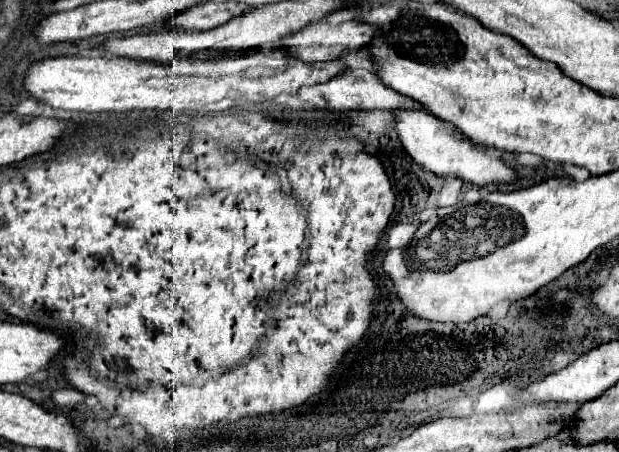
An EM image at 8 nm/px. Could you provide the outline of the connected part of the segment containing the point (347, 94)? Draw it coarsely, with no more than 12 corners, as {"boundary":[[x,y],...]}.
{"boundary":[[351,68],[347,76],[301,88],[319,108],[423,110],[423,104]]}

